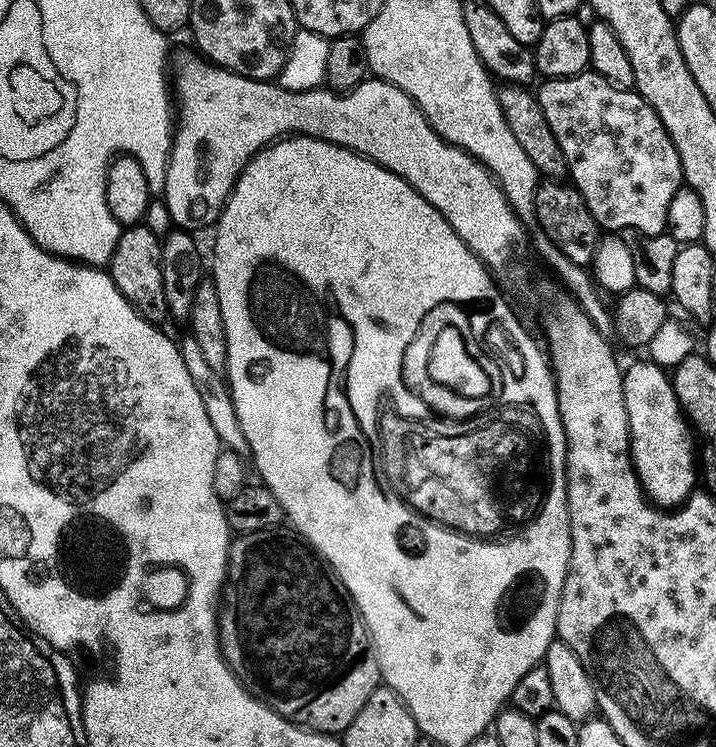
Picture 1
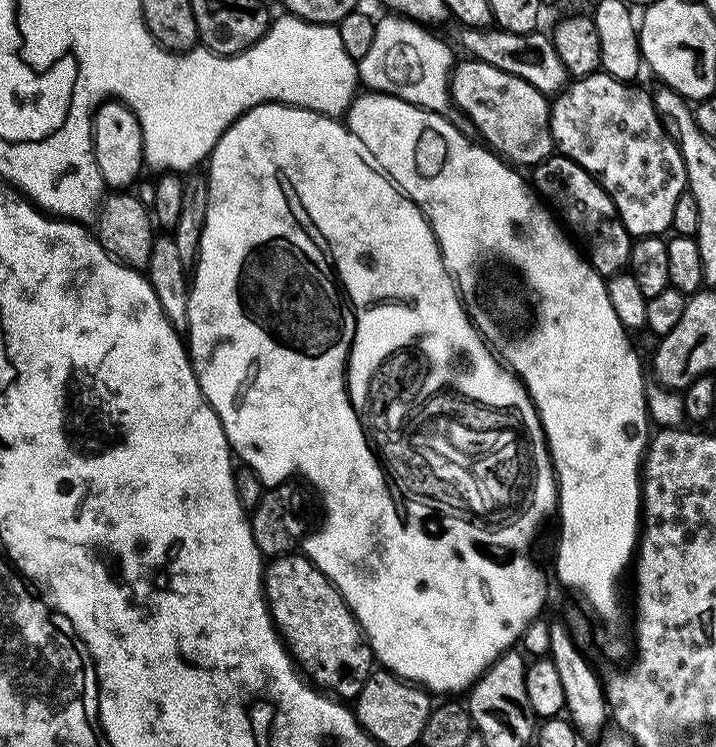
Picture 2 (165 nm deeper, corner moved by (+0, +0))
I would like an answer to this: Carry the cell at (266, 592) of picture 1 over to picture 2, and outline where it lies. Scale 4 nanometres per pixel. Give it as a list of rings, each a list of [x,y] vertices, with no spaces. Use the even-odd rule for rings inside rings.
[[[289,554],[276,557],[263,569],[264,597],[272,615],[283,647],[288,649],[301,673],[315,687],[344,702],[355,701],[356,695],[374,671],[374,653],[356,621],[356,616],[345,602],[344,596],[304,555]]]

